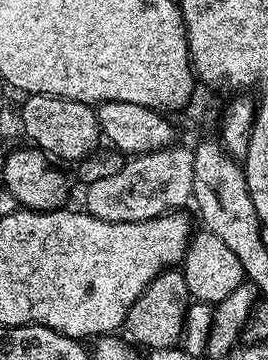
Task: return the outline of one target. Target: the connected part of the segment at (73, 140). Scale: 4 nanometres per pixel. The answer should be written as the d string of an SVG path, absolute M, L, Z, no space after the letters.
M27 95L24 100L19 111L24 133L31 138L28 140L34 146L56 160L83 159L101 143L97 111L92 104L62 99L56 95Z

